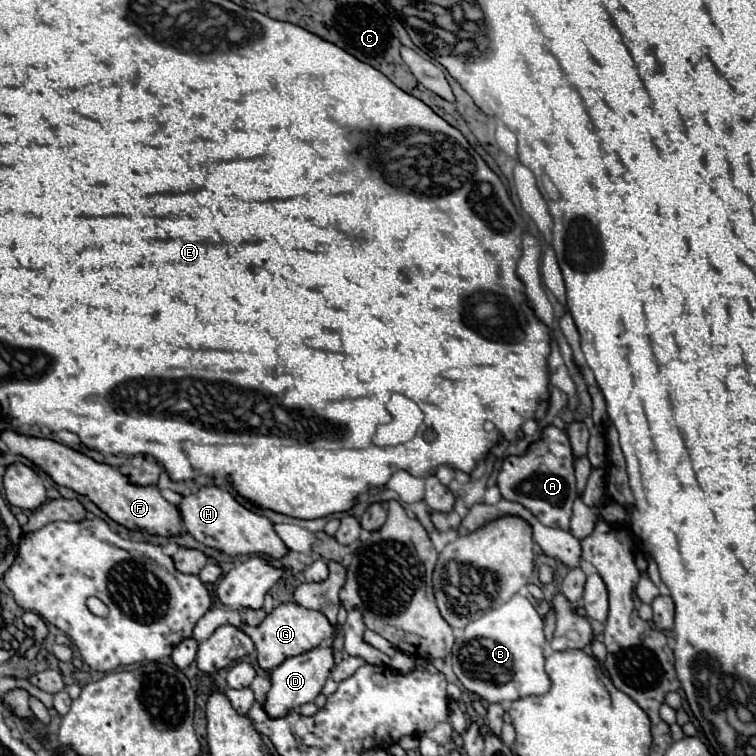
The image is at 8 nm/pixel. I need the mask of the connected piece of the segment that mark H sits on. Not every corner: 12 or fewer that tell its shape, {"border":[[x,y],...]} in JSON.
{"border":[[218,487],[180,505],[184,531],[226,555],[282,559],[274,525]]}

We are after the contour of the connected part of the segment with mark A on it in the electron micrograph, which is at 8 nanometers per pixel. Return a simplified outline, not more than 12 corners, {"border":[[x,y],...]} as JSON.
{"border":[[544,429],[498,473],[504,499],[568,529],[576,499],[564,431]]}

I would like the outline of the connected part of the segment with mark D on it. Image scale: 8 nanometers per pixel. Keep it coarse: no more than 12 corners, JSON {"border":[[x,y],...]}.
{"border":[[330,647],[288,657],[270,673],[262,703],[278,719],[316,699]]}

